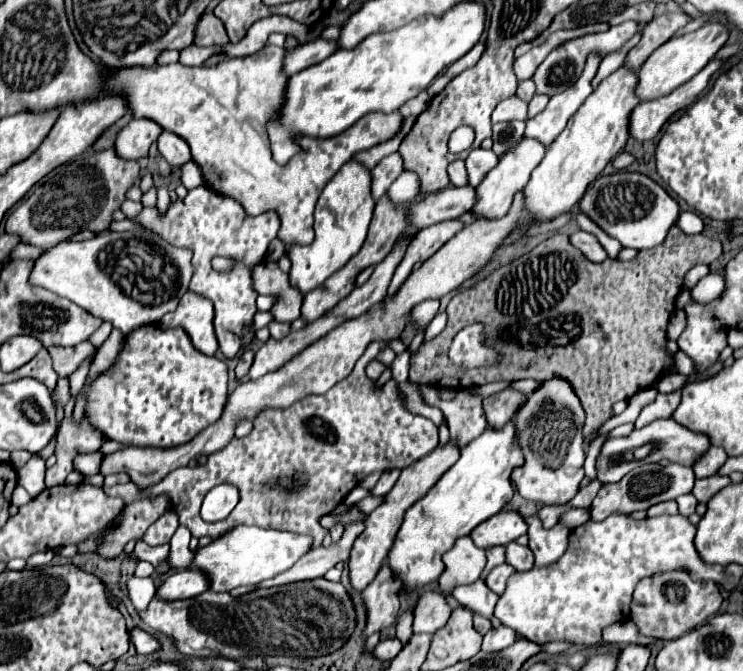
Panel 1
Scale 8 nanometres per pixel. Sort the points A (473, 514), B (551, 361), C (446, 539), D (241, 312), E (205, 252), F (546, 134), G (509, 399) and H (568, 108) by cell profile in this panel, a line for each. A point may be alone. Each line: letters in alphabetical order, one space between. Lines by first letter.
A C
B
D E
F H
G

